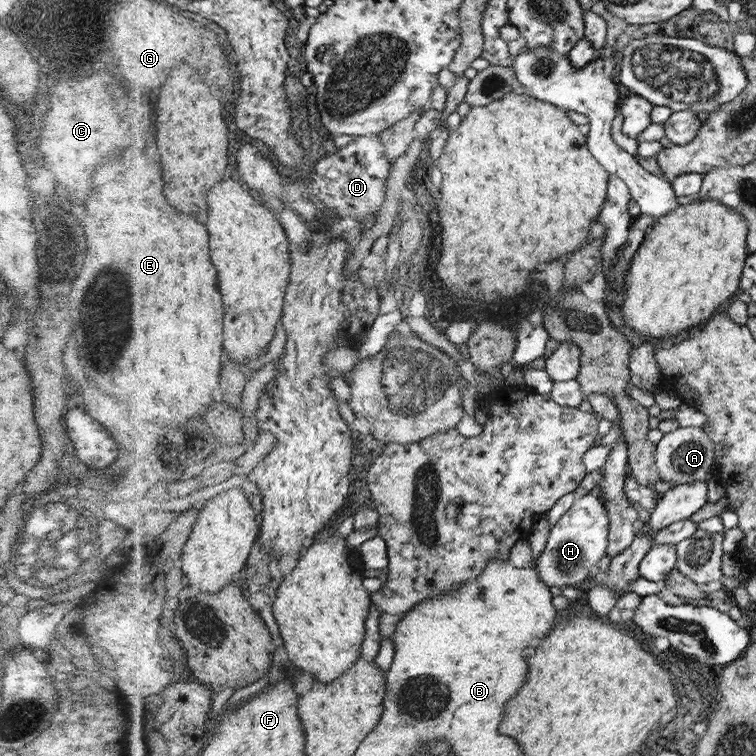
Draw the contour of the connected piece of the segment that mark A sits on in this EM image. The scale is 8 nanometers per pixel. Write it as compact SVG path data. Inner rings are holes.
M678 427L676 430L664 433L660 442L656 444L655 465L660 480L669 481L674 485L707 483L714 476L715 442L698 427Z

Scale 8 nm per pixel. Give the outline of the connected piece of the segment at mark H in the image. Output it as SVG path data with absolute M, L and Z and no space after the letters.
M581 494L548 532L544 552L533 561L540 579L549 587L564 588L590 578L590 568L607 554L610 546L610 517L596 494Z

